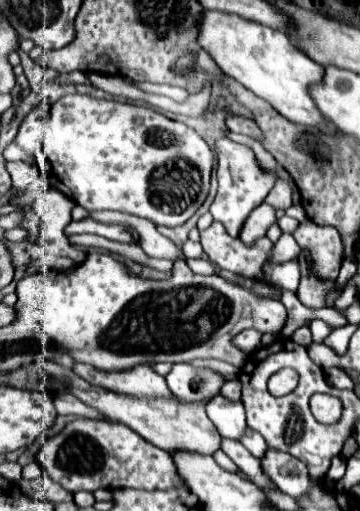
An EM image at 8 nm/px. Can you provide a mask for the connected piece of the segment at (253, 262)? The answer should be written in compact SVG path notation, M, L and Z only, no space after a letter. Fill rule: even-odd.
M213 222L207 230L201 230L201 238L199 238L205 254L209 256L211 262L215 262L221 270L231 270L235 274L241 274L245 278L251 278L251 280L265 280L265 282L271 282L273 286L277 288L289 288L289 290L297 290L299 286L299 278L301 278L301 272L299 272L299 262L297 260L289 260L281 266L277 264L271 264L271 248L273 248L273 242L269 238L263 238L259 240L257 244L253 244L251 248L245 246L241 240L237 238L231 238L227 232L225 232L225 226L219 224L219 222Z

